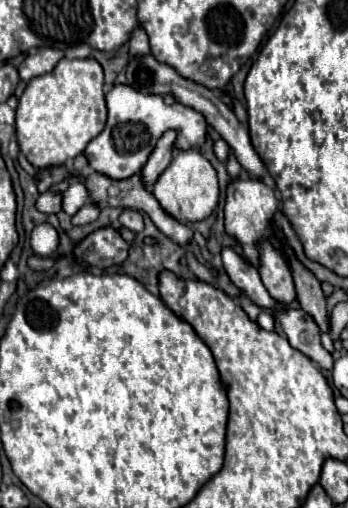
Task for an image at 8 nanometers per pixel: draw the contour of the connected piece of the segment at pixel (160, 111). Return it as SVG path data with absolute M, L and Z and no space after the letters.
M118 84L106 94L108 104L108 122L104 130L86 146L84 156L88 158L90 166L106 174L114 180L128 178L132 174L138 174L148 160L148 154L152 154L156 140L170 128L178 132L176 138L176 150L188 150L188 148L200 148L206 138L206 120L202 114L198 114L192 108L186 108L182 104L166 106L162 96L158 94L142 94L128 84Z

